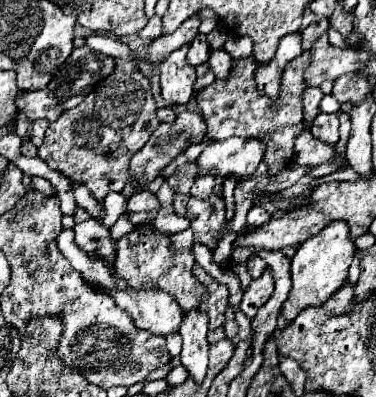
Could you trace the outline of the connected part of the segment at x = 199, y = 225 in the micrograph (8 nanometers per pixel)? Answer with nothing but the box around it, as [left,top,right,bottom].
[187,194,225,248]

